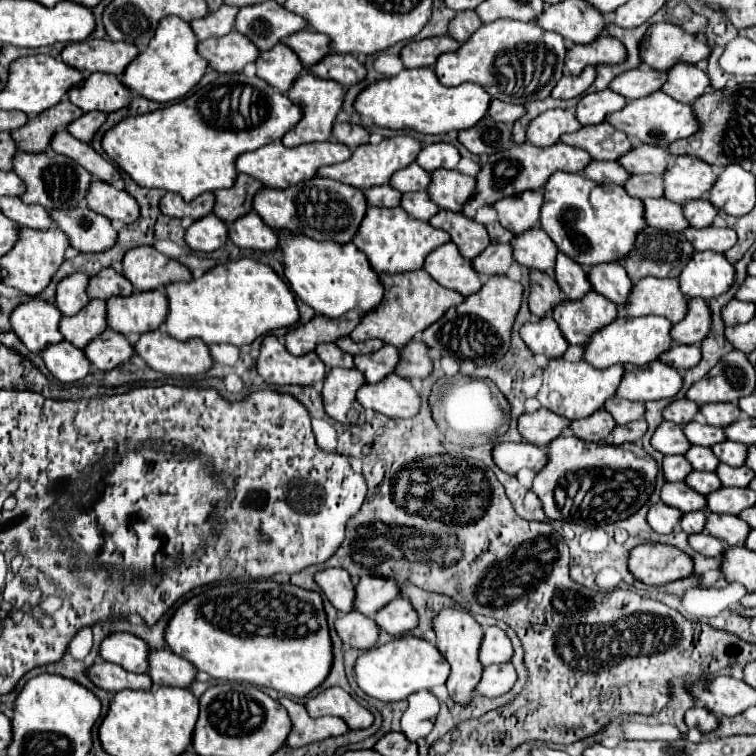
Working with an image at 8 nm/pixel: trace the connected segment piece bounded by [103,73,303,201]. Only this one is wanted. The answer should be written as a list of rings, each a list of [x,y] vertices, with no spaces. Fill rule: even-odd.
[[[223,73],[211,85],[197,87],[181,103],[123,119],[105,133],[103,149],[137,185],[179,193],[185,201],[193,201],[201,193],[233,187],[235,159],[271,141],[281,141],[301,117],[301,107],[263,79]]]

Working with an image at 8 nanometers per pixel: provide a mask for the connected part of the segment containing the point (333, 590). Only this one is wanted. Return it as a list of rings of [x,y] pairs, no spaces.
[[[323,569],[315,573],[315,583],[337,611],[353,611],[353,583],[345,569]]]

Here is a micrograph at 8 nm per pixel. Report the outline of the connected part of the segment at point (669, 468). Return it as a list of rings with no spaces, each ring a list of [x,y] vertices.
[[[667,455],[663,459],[663,473],[665,473],[665,479],[671,481],[671,483],[683,483],[685,477],[689,475],[689,471],[693,471],[691,463],[685,459],[685,457],[673,457],[673,455]]]

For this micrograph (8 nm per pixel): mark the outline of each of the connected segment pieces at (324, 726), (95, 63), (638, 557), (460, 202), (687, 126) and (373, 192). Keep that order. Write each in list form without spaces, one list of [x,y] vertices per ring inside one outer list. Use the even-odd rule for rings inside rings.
[[[281,697],[279,703],[287,709],[289,719],[291,719],[291,733],[287,737],[289,747],[303,747],[327,737],[343,735],[347,731],[347,725],[343,719],[337,717],[309,717],[303,703],[293,701],[289,697]]]
[[[87,39],[85,43],[69,43],[61,59],[85,73],[123,75],[127,65],[139,55],[139,49],[129,43],[115,43],[109,39]]]
[[[661,543],[635,547],[629,555],[629,569],[635,579],[647,585],[665,585],[695,575],[693,559],[685,551]]]
[[[435,171],[427,193],[439,205],[439,209],[459,213],[463,205],[473,197],[475,185],[477,181],[473,177],[459,171]]]
[[[657,91],[657,95],[649,95],[647,99],[629,101],[625,111],[617,111],[617,115],[609,117],[609,123],[613,127],[625,131],[635,143],[649,143],[649,145],[657,145],[663,149],[667,149],[677,139],[695,135],[701,129],[701,123],[695,117],[693,107],[675,101],[673,97],[665,95],[663,91]]]
[[[385,185],[385,187],[371,187],[369,191],[365,191],[365,195],[369,199],[369,205],[375,205],[375,207],[399,207],[403,193],[395,191],[391,185]]]

